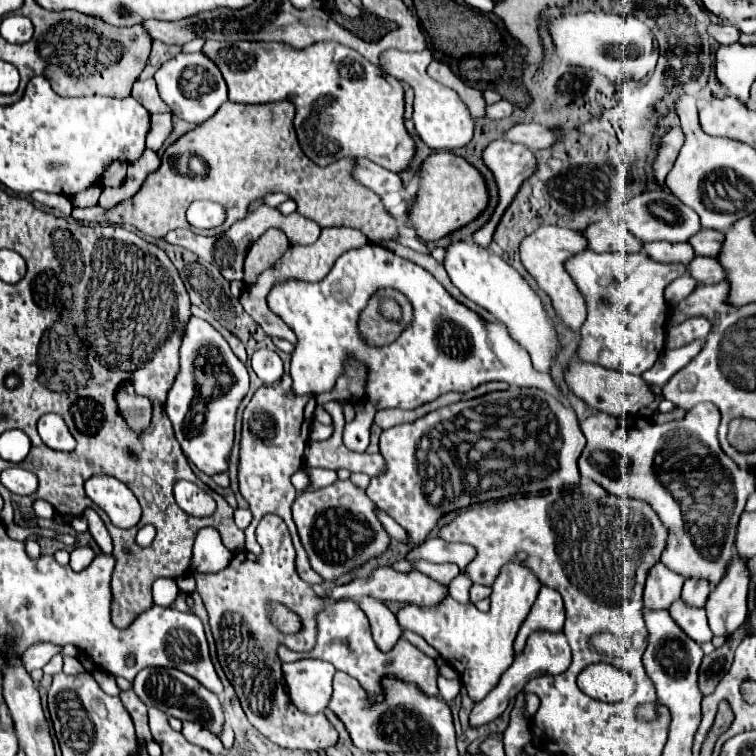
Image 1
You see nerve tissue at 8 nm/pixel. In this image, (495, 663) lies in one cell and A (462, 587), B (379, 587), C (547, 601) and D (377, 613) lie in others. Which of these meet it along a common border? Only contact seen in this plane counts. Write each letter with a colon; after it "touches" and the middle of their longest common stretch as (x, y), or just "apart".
A: touches (457, 600)
B: touches (427, 605)
C: touches (525, 620)
D: touches (398, 622)

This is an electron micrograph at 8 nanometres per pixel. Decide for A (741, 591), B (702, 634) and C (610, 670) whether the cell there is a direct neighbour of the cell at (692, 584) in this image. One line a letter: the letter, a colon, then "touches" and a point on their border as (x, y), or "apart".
A: touches (707, 597)
B: touches (690, 605)
C: apart

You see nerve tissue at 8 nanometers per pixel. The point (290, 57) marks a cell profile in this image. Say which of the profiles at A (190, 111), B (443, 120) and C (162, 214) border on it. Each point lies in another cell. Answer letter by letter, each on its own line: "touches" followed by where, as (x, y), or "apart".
A: touches (219, 71)
B: touches (394, 76)
C: touches (293, 129)

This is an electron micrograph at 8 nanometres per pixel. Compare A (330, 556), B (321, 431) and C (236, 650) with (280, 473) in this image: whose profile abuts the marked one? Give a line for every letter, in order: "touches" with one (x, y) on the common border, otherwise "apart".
A: touches (300, 539)
B: touches (310, 429)
C: touches (290, 538)

